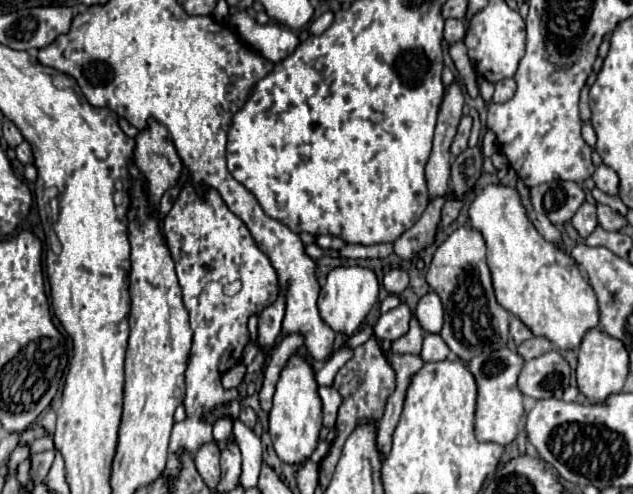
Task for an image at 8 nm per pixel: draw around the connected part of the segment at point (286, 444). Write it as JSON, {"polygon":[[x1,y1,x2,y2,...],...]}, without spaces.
{"polygon":[[292,356,280,374,274,392,274,406,270,410,272,444,284,464,302,464,318,446,318,432,322,428,322,402,316,388,318,384,308,362,304,358]]}

